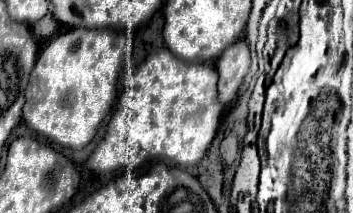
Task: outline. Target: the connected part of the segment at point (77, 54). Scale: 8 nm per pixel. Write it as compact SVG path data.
M73 29L51 39L51 43L41 51L25 89L23 121L27 127L69 149L83 149L89 145L97 133L99 123L111 111L115 99L115 79L119 75L119 63L125 49L127 41L109 29Z

